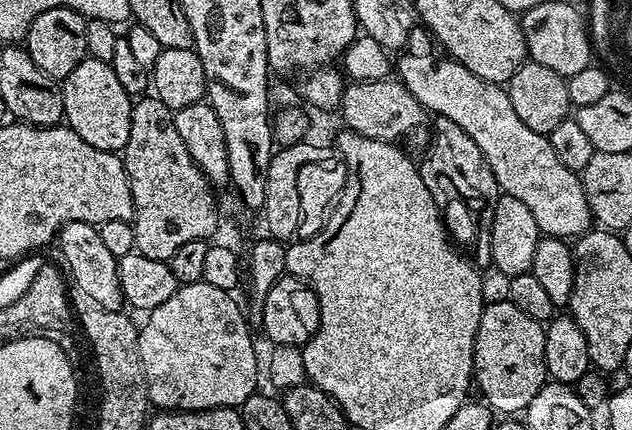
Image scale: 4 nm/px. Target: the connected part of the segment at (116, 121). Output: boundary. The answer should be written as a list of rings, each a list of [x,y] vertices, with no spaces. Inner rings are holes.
[[[90,57],[81,61],[69,77],[61,81],[63,89],[63,118],[66,126],[72,127],[93,149],[122,152],[129,141],[129,125],[131,124],[132,96],[117,81],[117,73],[105,61],[97,61]]]

